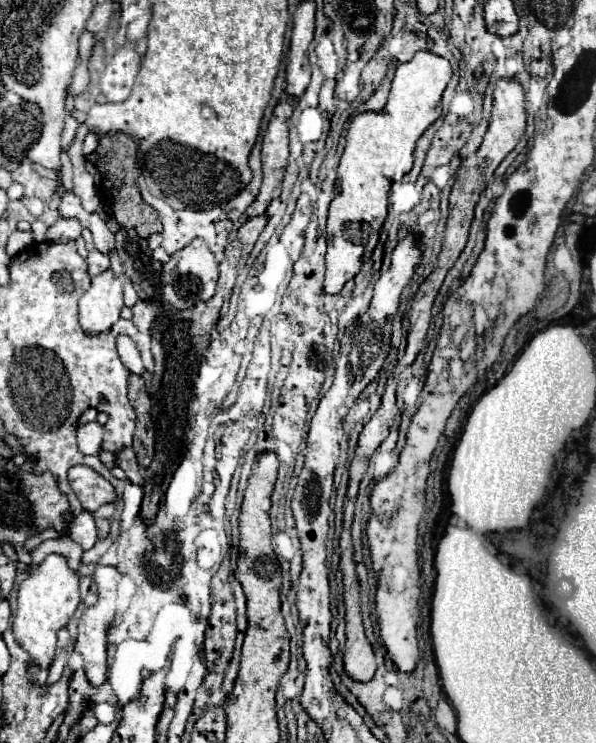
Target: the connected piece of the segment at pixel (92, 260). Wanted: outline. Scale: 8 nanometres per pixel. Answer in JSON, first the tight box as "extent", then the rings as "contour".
{"extent":[87,249,109,277],"contour":[[[97,249],[89,253],[87,263],[89,263],[89,275],[91,275],[91,277],[95,277],[95,275],[103,273],[105,269],[109,269],[109,257],[103,255],[103,253],[99,253]]]}

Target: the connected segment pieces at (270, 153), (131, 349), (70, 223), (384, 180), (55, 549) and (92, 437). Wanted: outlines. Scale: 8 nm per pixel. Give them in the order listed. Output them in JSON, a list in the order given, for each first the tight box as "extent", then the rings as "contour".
[{"extent":[239,95,297,225],"contour":[[[283,95],[281,101],[277,103],[275,111],[273,111],[273,119],[271,119],[271,123],[269,123],[269,127],[267,127],[267,133],[265,133],[265,137],[263,137],[263,151],[261,151],[261,157],[263,157],[263,183],[261,183],[261,191],[259,191],[257,199],[247,207],[245,215],[239,219],[239,225],[245,223],[247,219],[255,217],[255,215],[265,213],[265,209],[269,207],[269,203],[281,195],[281,181],[283,181],[285,169],[287,169],[287,165],[289,165],[289,121],[291,121],[295,103],[297,103],[295,97]]]},{"extent":[117,335,141,371],"contour":[[[125,335],[117,337],[117,351],[121,355],[121,361],[125,363],[125,367],[129,367],[131,371],[139,371],[141,369],[141,357],[137,351],[137,345],[133,345],[133,341]]]},{"extent":[47,219,81,243],"contour":[[[57,219],[57,223],[53,227],[49,227],[47,231],[47,237],[49,241],[55,241],[55,243],[65,243],[65,241],[73,241],[77,237],[81,237],[81,223],[75,221],[75,219]]]},{"extent":[325,51,451,295],"contour":[[[419,51],[395,71],[389,103],[379,113],[359,113],[349,125],[345,151],[337,167],[339,195],[331,201],[327,219],[327,273],[325,293],[337,295],[353,279],[363,261],[371,257],[383,221],[393,181],[401,181],[413,169],[413,151],[425,129],[441,117],[441,95],[451,81],[451,65],[443,57]]]},{"extent":[31,533,83,571],"contour":[[[63,533],[59,539],[47,539],[47,541],[43,541],[43,543],[31,553],[33,563],[35,563],[35,565],[41,563],[41,561],[43,561],[47,555],[51,555],[51,553],[65,555],[65,557],[69,559],[69,567],[71,567],[73,571],[77,571],[77,569],[81,567],[81,553],[83,553],[83,549],[81,549],[71,537],[67,537],[65,533]]]},{"extent":[77,421,103,455],"contour":[[[97,421],[87,423],[87,425],[81,425],[77,429],[77,439],[79,439],[79,451],[83,455],[97,455],[101,451],[103,427]]]}]

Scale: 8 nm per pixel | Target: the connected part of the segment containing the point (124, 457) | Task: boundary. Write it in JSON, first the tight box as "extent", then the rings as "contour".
{"extent":[115,447,139,483],"contour":[[[125,447],[115,453],[115,465],[127,473],[127,479],[131,483],[139,483],[139,465],[131,447]]]}

